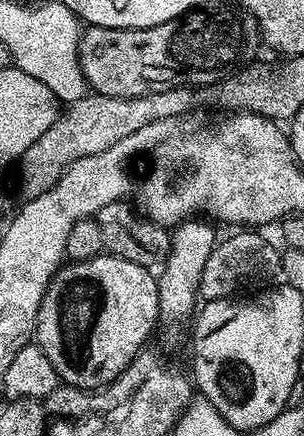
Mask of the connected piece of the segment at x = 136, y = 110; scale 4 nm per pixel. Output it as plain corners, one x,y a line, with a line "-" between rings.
193,87
169,88
135,100
87,94
76,103
65,105
52,126
48,126
48,130
44,130
44,134
40,134
40,138
36,138
36,142
24,150
22,159
17,161
18,184
22,187
25,199
29,201
40,194
48,194
48,190
60,182
64,170
68,170
72,162
80,162
80,158
92,158
92,154
100,154
116,146
144,126
167,122
173,116
192,111
198,104
198,96
194,92
197,91

